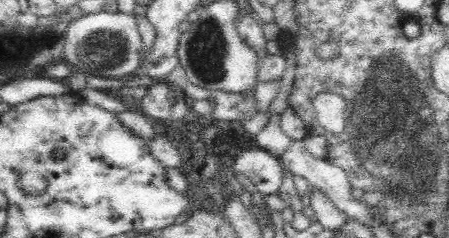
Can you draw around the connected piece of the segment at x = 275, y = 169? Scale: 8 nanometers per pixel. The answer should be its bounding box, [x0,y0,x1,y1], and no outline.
[234,148,285,196]

